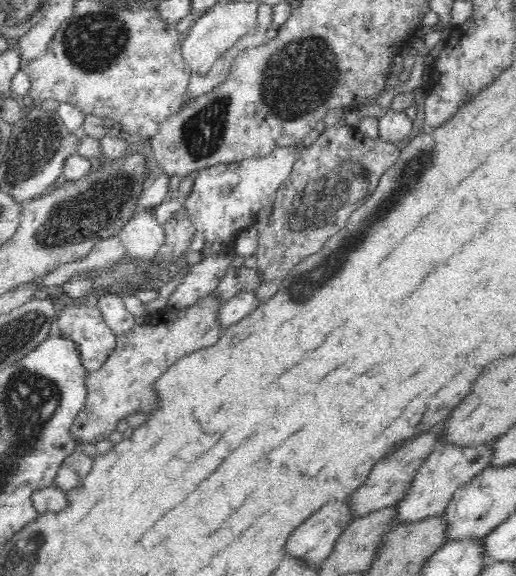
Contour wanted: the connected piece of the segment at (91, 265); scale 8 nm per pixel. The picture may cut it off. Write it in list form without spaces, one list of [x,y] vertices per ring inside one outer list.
[[[117,235],[103,238],[96,241],[96,244],[90,249],[90,252],[81,259],[58,266],[53,271],[48,272],[46,276],[40,278],[42,293],[45,295],[45,287],[49,285],[62,286],[73,277],[84,274],[93,274],[97,269],[106,270],[115,263],[127,258],[126,247]]]

